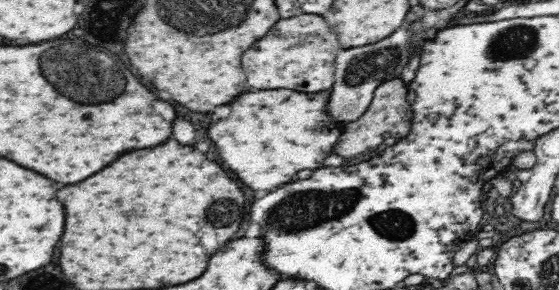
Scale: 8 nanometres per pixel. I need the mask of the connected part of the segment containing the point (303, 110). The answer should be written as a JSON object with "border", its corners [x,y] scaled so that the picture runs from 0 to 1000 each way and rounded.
{"border":[[[513,303],[503,310],[463,310],[431,324],[424,345],[413,352],[413,400],[399,407],[392,421],[381,421],[374,434],[374,476],[381,483],[392,545],[399,552],[399,579],[410,579],[438,641],[453,655],[485,655],[496,641],[506,641],[521,628],[521,614],[535,586],[567,586],[578,572],[581,545],[594,531],[599,490],[614,462],[621,421],[603,421],[585,393],[585,352],[589,352],[592,310],[581,317],[524,317]]]}

